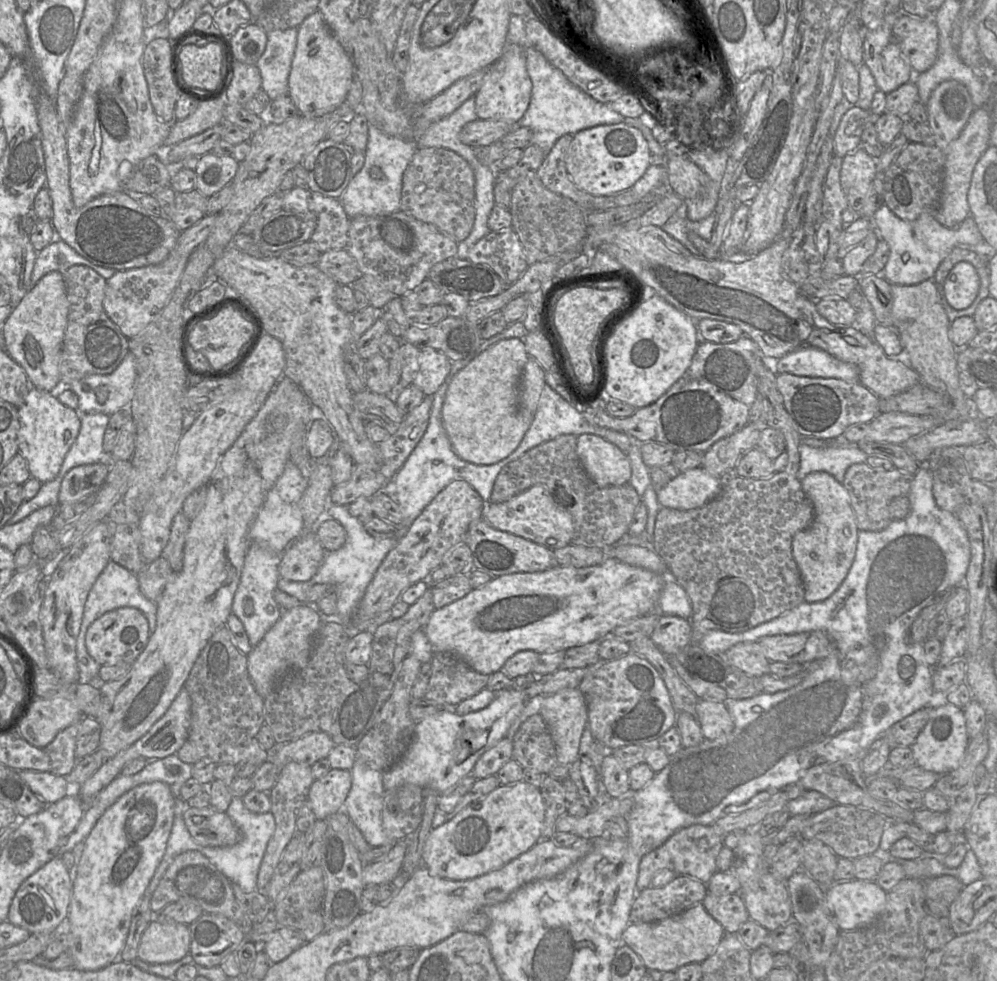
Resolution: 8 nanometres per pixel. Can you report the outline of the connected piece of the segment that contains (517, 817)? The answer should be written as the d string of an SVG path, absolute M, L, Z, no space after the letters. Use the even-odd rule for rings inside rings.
M524 780L500 785L430 831L422 865L432 875L451 880L468 880L498 870L542 839L544 818L545 803L540 788Z

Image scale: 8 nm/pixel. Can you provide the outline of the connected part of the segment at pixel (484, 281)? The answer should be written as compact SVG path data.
M458 257L435 264L427 279L444 294L459 294L469 302L497 296L507 287L489 266Z

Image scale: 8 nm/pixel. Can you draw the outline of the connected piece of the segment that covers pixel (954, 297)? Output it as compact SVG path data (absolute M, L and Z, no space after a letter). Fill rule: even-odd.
M968 262L957 263L948 273L943 288L952 308L963 310L970 307L980 289L980 279L975 267Z

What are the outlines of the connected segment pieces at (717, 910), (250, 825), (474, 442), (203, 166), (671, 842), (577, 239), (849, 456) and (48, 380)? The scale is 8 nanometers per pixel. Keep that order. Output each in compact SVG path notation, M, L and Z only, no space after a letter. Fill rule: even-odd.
M708 892L702 904L707 912L722 925L726 933L737 933L750 919L740 893L717 896Z
M233 797L225 812L239 829L240 841L232 846L224 847L205 847L198 843L197 845L201 848L201 853L210 857L208 860L231 881L231 884L239 885L245 892L253 892L257 890L258 872L268 841L276 828L275 818L271 811L266 813L251 812L245 807L241 797Z
M521 339L499 341L452 378L442 405L442 424L455 453L475 465L492 465L521 443L533 415L519 406L519 387L529 356Z
M208 152L199 157L195 168L195 189L210 197L230 184L238 170L239 162L230 155Z
M695 824L678 830L659 847L642 857L636 883L638 892L650 887L654 875L663 869L671 870L677 875L688 876L707 884L718 871L716 858L724 846L723 836L716 831L713 825Z
M536 172L528 173L510 192L510 213L512 229L516 233L528 266L546 260L557 254L578 251L587 236L586 212L572 200L548 190L538 178Z
M843 439L834 440L823 447L811 447L801 443L798 448L798 479L802 481L809 473L824 471L843 484L847 469L853 464L865 463L868 459L868 455L856 444Z
M52 271L34 285L1 326L4 349L27 374L31 387L57 393L62 388L59 362L68 320L69 301L63 274Z

